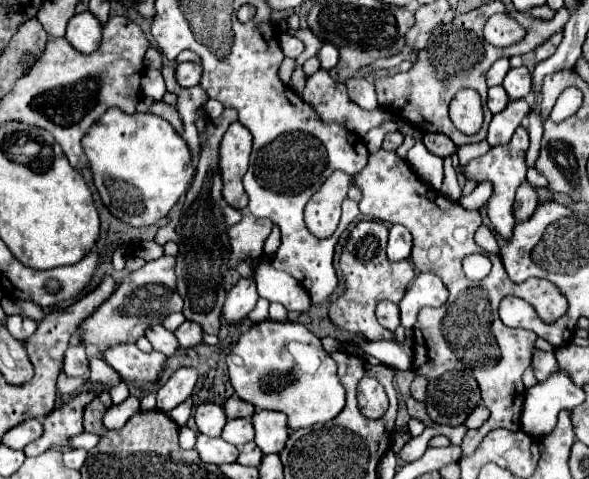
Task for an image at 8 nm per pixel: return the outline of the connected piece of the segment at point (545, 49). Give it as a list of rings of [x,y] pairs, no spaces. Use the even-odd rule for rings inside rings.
[[[555,34],[555,36],[551,36],[545,44],[541,44],[541,46],[535,50],[537,60],[545,60],[545,58],[553,56],[553,52],[557,50],[557,44],[561,44],[561,40],[563,40],[563,34]]]

